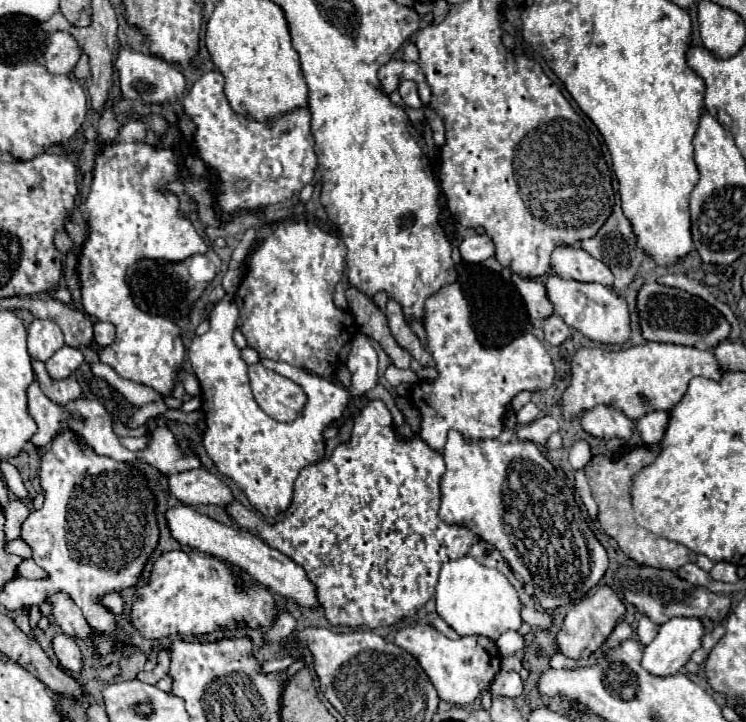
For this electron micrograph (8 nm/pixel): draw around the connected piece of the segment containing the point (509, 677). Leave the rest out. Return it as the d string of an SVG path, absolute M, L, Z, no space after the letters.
M501 670L495 678L495 682L491 684L493 698L501 698L501 696L517 698L517 696L521 696L521 692L523 692L523 682L517 672L503 672Z

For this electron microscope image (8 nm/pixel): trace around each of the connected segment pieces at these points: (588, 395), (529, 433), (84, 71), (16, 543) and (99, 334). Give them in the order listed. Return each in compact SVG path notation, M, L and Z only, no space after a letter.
M645 342L643 346L607 350L607 348L579 348L571 358L571 382L563 392L561 410L567 420L575 420L581 412L597 404L621 410L629 420L641 420L649 412L669 412L685 394L693 376L711 380L721 378L719 364L711 350L693 346Z
M541 416L537 420L533 420L531 424L525 424L525 426L517 426L515 428L515 434L519 440L529 440L529 442L535 442L535 444L545 444L547 438L557 432L559 426L557 426L557 420L551 418L551 416Z
M81 54L73 74L75 74L77 80L89 80L91 78L91 68L89 68L89 56L87 54Z
M17 538L17 540L7 540L7 542L5 542L5 550L9 550L9 554L17 554L17 556L23 558L23 560L29 560L29 558L31 558L31 550L29 550L29 546L27 546L21 538Z
M97 322L95 326L95 342L99 346L109 346L115 338L115 326L113 324L107 324L107 322Z

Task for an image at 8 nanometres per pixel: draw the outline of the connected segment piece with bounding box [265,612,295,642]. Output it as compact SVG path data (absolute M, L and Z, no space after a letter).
M283 612L281 616L279 616L279 622L271 628L271 632L265 636L269 642L279 642L281 638L285 638L285 636L289 636L291 632L293 632L293 628L295 628L295 618L293 618L293 614L291 612Z

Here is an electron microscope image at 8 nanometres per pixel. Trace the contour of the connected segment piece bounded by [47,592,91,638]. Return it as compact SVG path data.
M55 592L51 596L47 596L47 602L53 608L53 618L55 624L69 636L77 636L77 638L89 638L91 628L87 626L81 610L77 608L77 604L73 602L73 598L69 598L69 594L65 592Z

